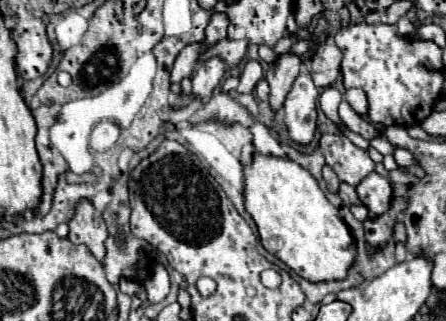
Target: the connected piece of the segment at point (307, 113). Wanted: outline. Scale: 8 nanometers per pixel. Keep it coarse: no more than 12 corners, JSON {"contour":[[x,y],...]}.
{"contour":[[311,74],[295,78],[283,104],[289,136],[313,140],[319,92]]}

